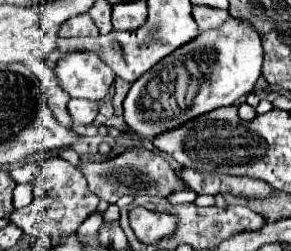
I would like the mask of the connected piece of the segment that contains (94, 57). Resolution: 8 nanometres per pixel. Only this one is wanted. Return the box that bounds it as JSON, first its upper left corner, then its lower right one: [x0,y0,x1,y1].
[53,49,115,101]

